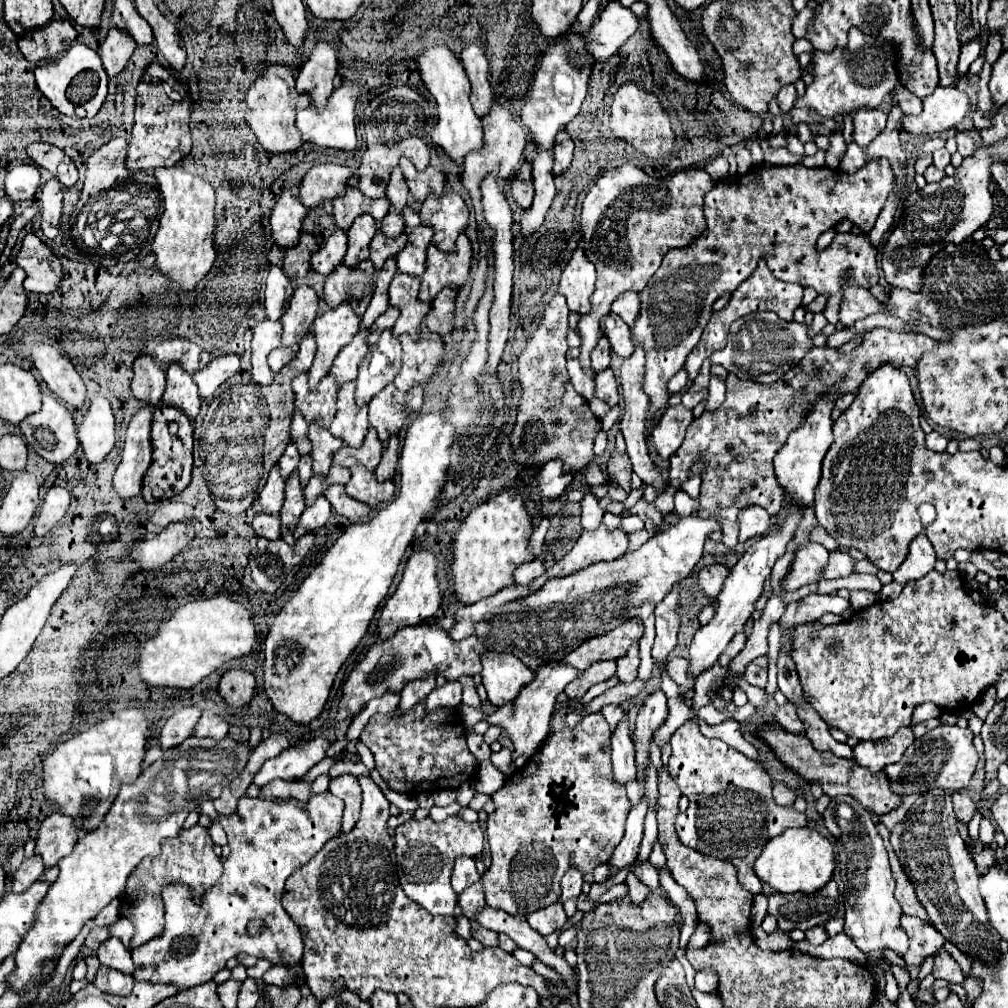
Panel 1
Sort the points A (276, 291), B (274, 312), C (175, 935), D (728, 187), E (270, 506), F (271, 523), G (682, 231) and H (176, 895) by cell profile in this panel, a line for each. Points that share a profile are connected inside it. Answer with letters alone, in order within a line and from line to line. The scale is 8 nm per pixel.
A B
C H
D
E
F
G

